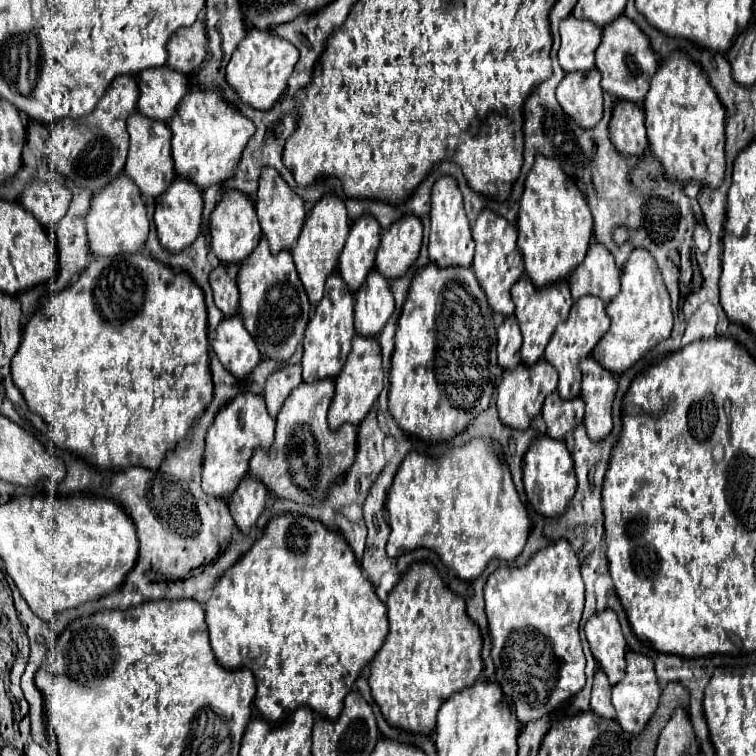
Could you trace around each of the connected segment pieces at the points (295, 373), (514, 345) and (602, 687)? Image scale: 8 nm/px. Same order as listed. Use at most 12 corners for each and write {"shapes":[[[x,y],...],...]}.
{"shapes":[[[300,364],[274,370],[264,384],[270,416],[302,382]],[[508,316],[498,328],[498,364],[516,368],[520,326]],[[602,670],[594,674],[590,708],[614,718],[610,682]]]}

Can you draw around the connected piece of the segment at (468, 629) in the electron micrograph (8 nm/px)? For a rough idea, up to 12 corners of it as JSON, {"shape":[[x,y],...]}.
{"shape":[[438,568],[388,596],[370,690],[432,734],[482,672],[482,636]]}

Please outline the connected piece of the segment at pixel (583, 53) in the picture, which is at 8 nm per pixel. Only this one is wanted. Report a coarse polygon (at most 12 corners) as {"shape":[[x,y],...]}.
{"shape":[[572,14],[560,22],[558,62],[566,72],[594,68],[602,30]]}

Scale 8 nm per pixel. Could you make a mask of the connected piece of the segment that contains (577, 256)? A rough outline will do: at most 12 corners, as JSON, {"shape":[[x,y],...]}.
{"shape":[[536,156],[518,248],[536,286],[584,260],[592,214],[562,166]]}

